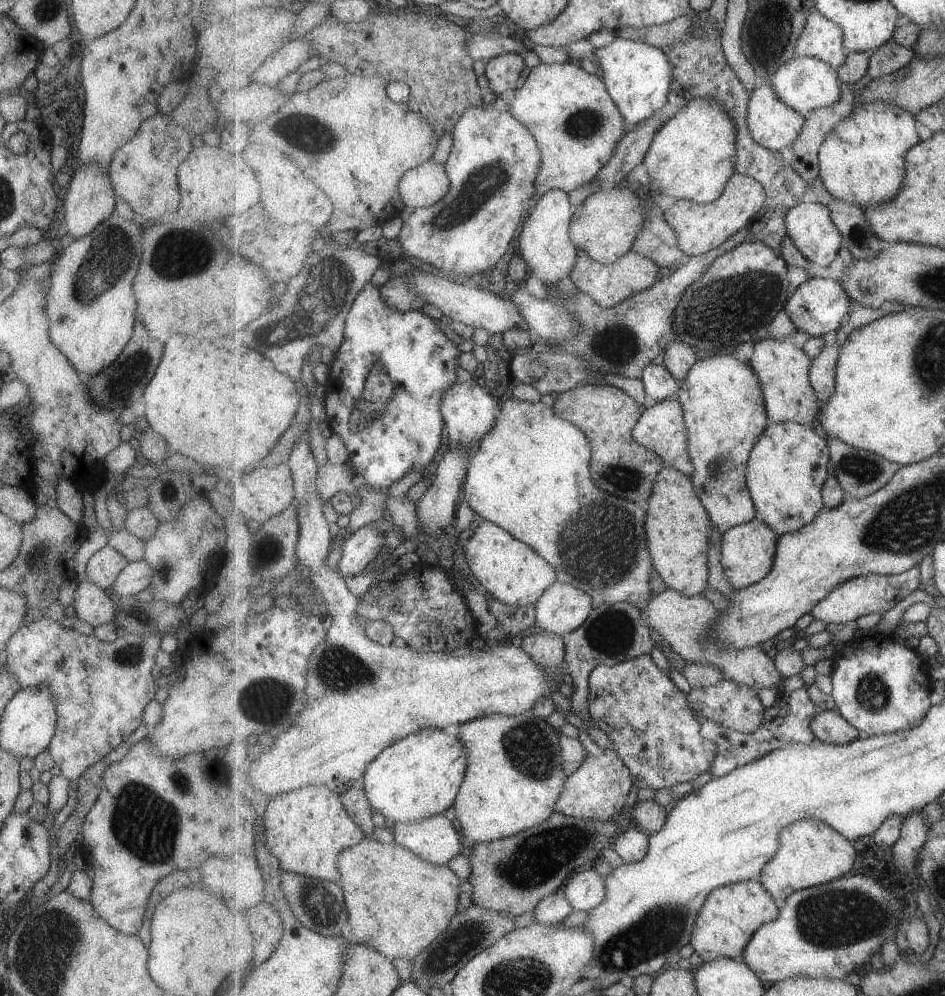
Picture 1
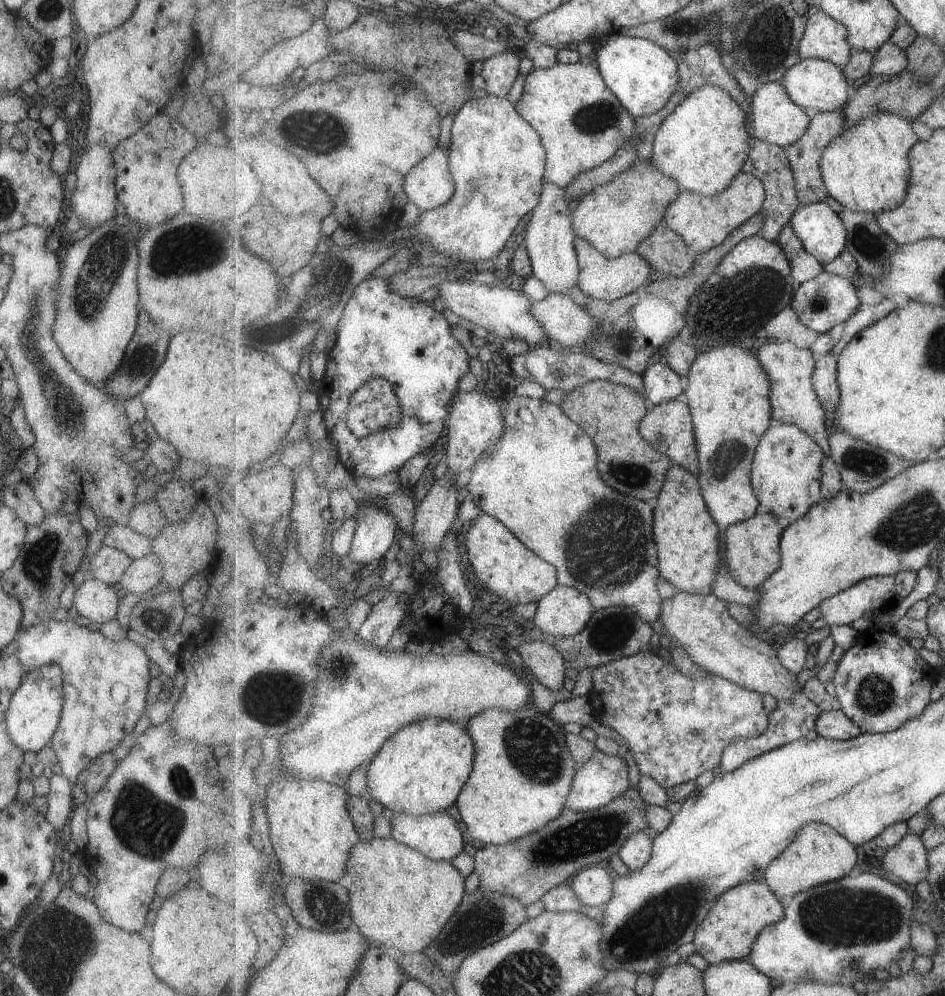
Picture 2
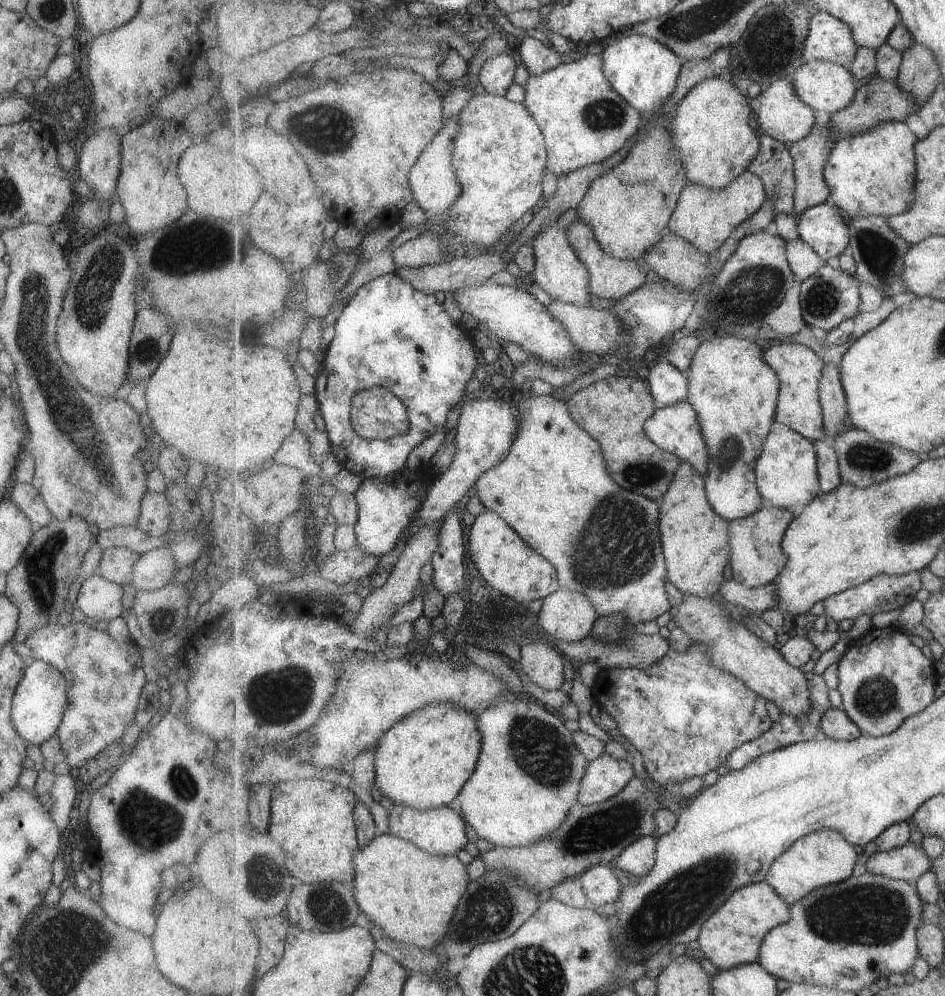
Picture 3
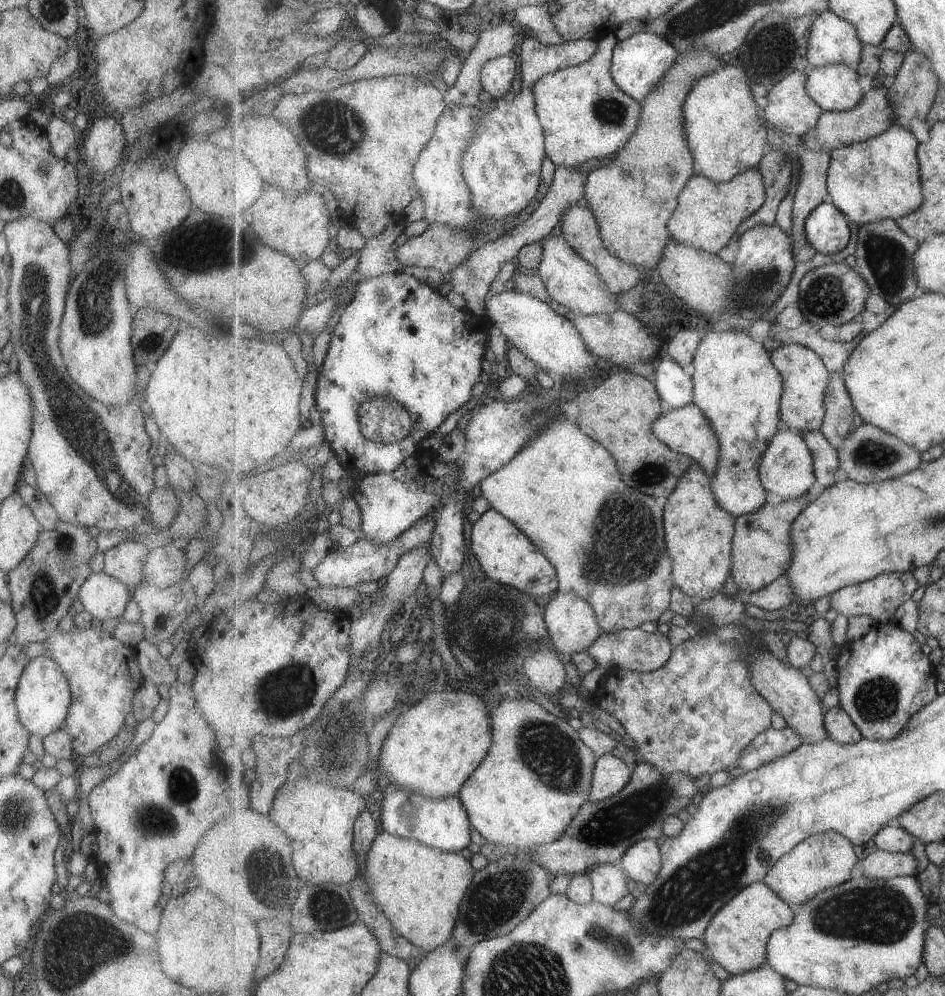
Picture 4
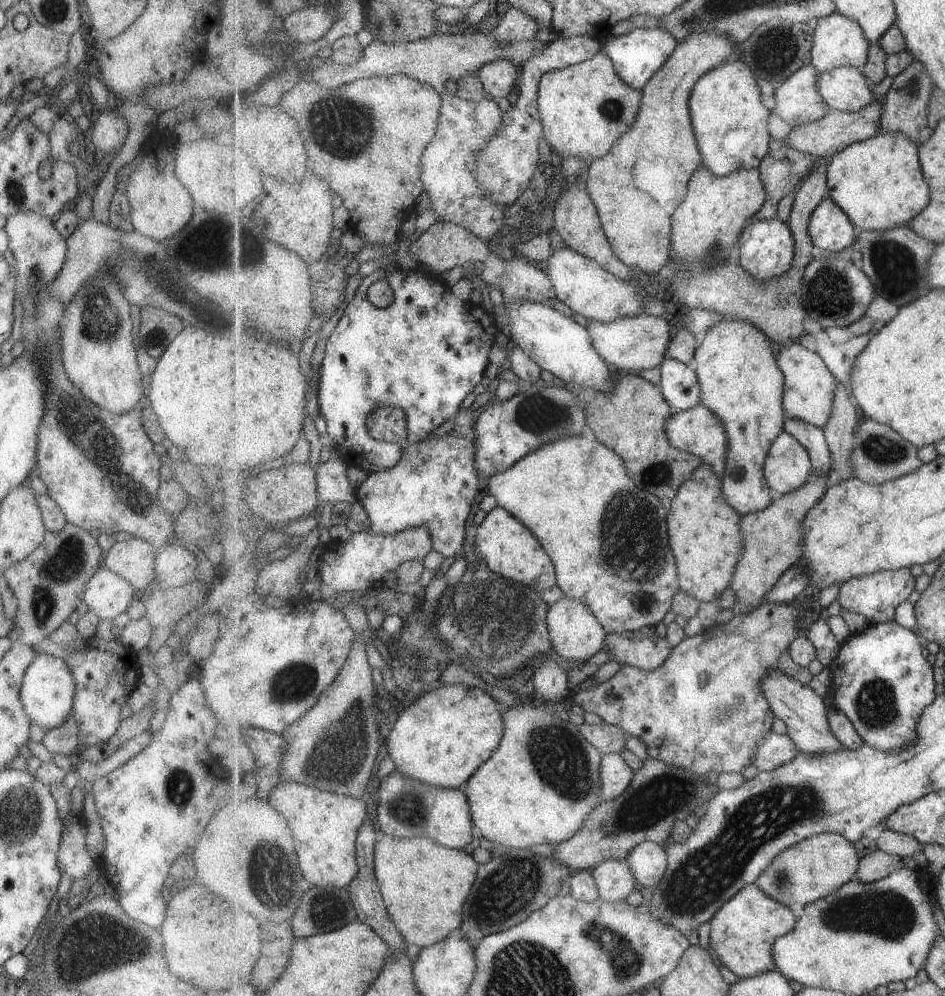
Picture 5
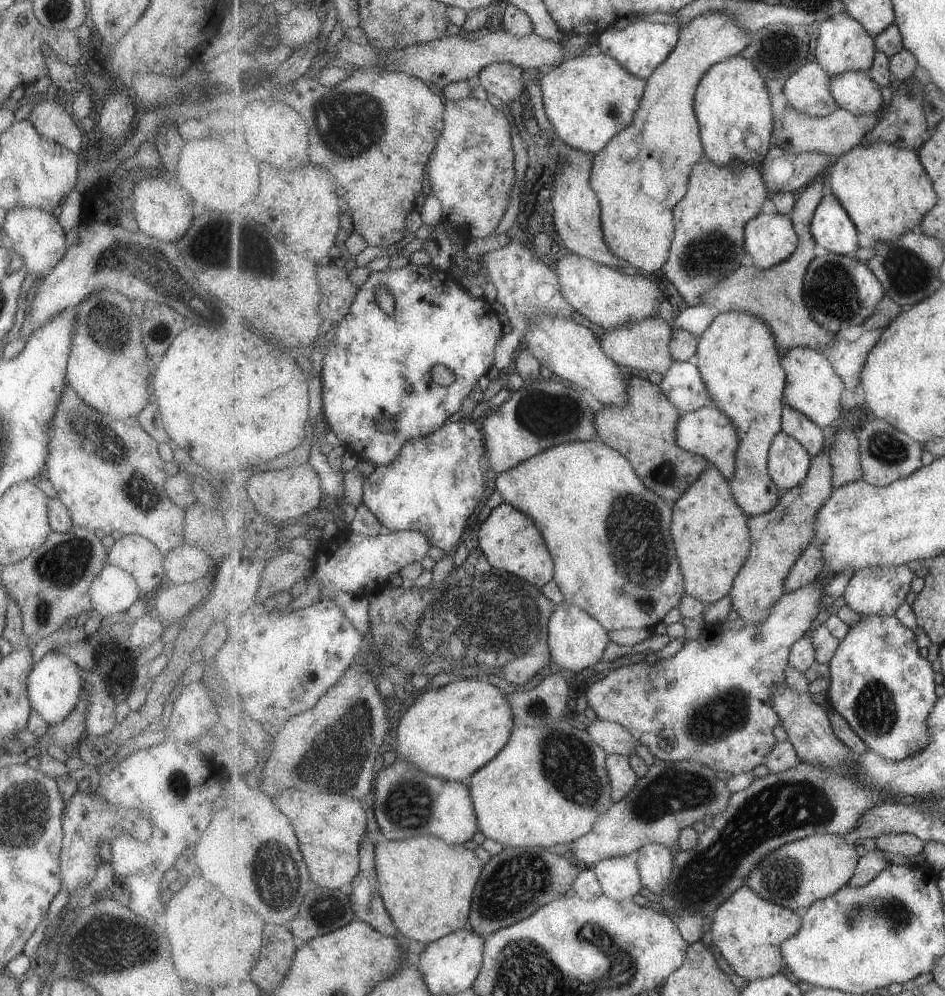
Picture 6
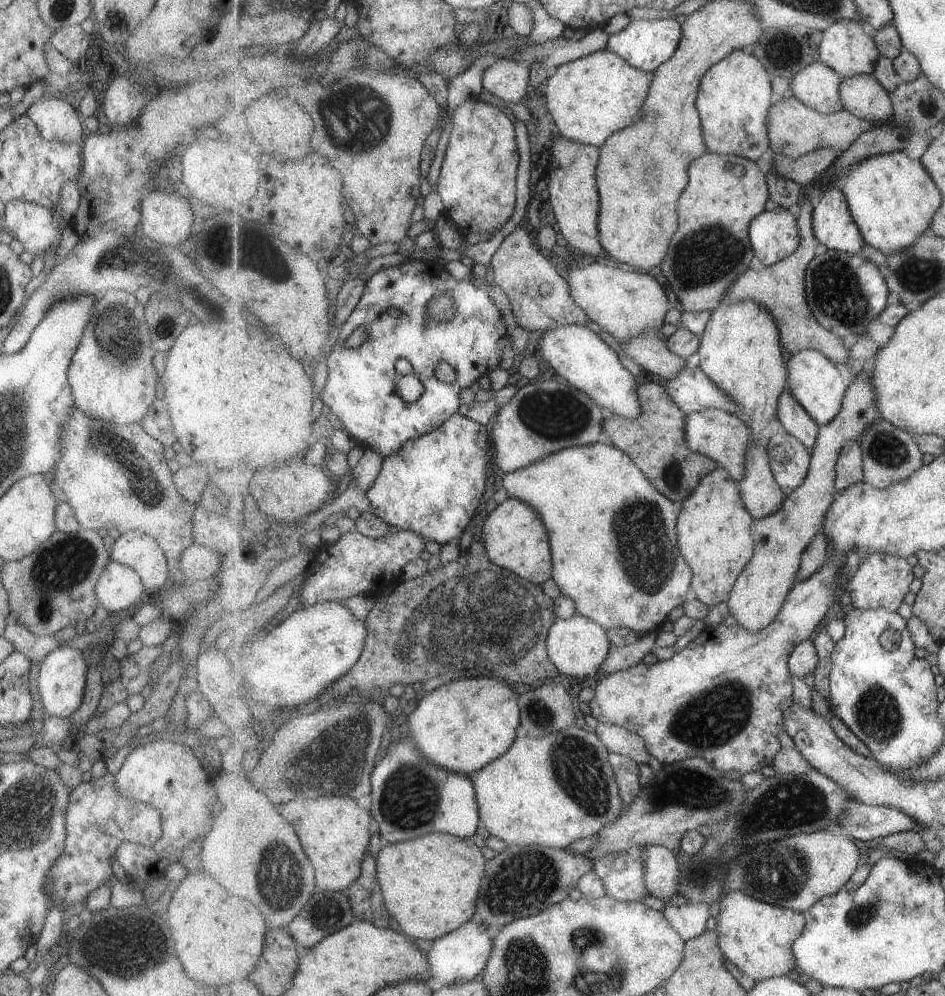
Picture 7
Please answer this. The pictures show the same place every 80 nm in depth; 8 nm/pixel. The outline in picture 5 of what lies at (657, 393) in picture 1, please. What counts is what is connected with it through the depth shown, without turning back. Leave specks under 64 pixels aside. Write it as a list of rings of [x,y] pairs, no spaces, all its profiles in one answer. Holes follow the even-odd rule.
[[[667,358],[660,372],[659,386],[675,412],[700,405],[701,386],[694,365]]]

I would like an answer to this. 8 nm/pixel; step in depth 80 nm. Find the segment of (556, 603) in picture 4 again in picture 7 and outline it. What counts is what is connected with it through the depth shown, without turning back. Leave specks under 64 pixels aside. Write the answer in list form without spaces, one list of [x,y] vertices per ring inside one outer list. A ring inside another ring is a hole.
[[[578,611],[568,619],[557,618],[555,624],[551,626],[547,640],[551,660],[561,674],[573,679],[583,680],[583,678],[595,676],[601,670],[607,656],[611,654],[612,643],[607,633],[607,629],[601,624],[590,620]]]

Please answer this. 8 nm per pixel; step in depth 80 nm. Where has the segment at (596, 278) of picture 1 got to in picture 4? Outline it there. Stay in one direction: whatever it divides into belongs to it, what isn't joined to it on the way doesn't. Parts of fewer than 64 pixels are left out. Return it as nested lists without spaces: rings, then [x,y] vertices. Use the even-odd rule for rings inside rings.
[[[584,202],[575,203],[565,211],[565,216],[562,218],[562,230],[567,242],[580,255],[583,255],[587,262],[591,262],[599,270],[607,290],[611,290],[615,294],[623,294],[623,292],[631,290],[639,282],[642,269],[635,264],[625,262],[625,260],[616,257],[607,250],[606,243],[603,242],[599,221],[595,213],[587,207],[587,204]]]

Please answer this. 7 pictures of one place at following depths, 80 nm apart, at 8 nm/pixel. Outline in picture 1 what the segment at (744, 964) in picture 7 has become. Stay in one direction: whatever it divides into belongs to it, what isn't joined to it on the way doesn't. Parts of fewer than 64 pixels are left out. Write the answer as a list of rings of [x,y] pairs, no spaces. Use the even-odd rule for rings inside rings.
[[[759,880],[725,884],[707,896],[707,902],[699,910],[690,944],[704,962],[712,962],[719,956],[741,960],[751,936],[761,926],[777,920],[780,908],[780,903]]]

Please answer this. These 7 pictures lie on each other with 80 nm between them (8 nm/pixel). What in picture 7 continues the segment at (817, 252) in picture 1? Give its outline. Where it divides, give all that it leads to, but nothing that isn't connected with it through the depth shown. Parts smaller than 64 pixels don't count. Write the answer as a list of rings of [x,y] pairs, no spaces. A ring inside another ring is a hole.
[[[837,186],[825,192],[814,208],[814,231],[821,244],[827,249],[859,255],[866,243],[862,230],[850,211],[846,194]]]

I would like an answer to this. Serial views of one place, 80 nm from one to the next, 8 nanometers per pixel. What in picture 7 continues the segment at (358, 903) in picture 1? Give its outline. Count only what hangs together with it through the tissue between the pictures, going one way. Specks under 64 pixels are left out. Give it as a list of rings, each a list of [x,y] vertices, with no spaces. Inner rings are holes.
[[[439,832],[403,844],[388,843],[377,854],[376,864],[379,864],[378,878],[387,908],[395,916],[395,926],[408,937],[434,942],[475,918],[475,906],[479,899],[487,860],[481,848],[471,840]]]

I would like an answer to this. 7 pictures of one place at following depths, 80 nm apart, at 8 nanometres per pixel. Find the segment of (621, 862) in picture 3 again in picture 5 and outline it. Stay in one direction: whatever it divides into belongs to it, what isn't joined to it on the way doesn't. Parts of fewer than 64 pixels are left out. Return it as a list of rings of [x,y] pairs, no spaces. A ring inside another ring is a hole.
[[[654,841],[643,842],[631,850],[627,864],[631,866],[640,887],[653,890],[661,884],[667,871],[666,846]]]

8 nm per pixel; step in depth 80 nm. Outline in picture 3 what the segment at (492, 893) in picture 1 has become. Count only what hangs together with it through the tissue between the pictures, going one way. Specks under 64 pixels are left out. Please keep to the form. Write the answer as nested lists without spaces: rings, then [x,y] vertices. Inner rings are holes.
[[[634,777],[617,796],[591,806],[577,804],[569,810],[565,822],[547,838],[523,847],[497,847],[481,852],[478,857],[485,864],[486,872],[509,870],[521,878],[537,894],[559,884],[580,877],[594,865],[615,865],[616,860],[637,838],[656,835],[655,814],[663,808],[659,794],[647,780]]]

